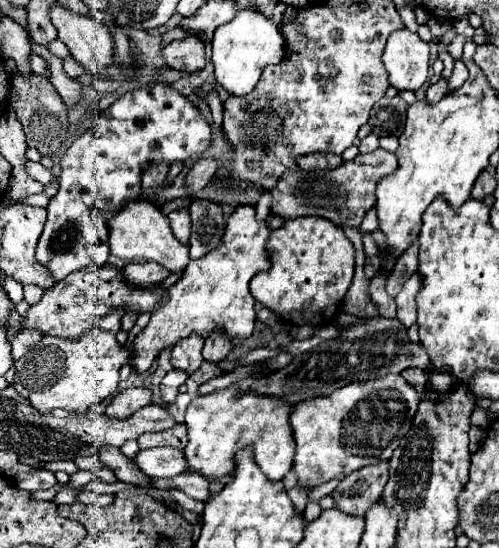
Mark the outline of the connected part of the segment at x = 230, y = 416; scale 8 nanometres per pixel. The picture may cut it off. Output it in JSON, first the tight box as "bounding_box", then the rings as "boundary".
{"bounding_box":[183,387,293,485],"boundary":[[[235,387],[195,397],[185,413],[189,437],[189,443],[183,449],[187,459],[185,473],[197,473],[209,483],[219,481],[221,485],[227,485],[235,473],[235,453],[251,447],[255,463],[269,481],[283,479],[293,461],[293,433],[289,433],[291,409],[291,405],[281,405],[275,397],[257,397],[251,391],[237,395]]]}

